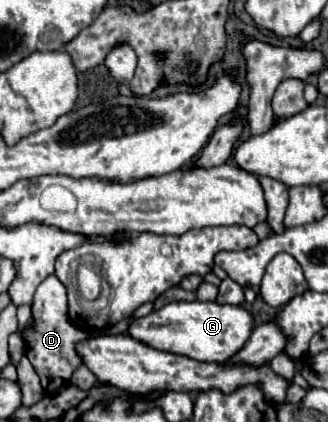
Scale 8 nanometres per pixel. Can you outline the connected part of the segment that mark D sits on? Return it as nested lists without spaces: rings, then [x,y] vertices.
[[[56,275],[46,277],[34,295],[34,303],[32,303],[32,317],[34,317],[34,325],[30,329],[24,331],[24,341],[26,341],[26,355],[30,359],[30,363],[34,365],[36,373],[42,379],[42,387],[48,393],[54,393],[56,389],[64,387],[70,379],[70,373],[74,373],[74,369],[78,369],[78,365],[82,363],[80,357],[74,351],[74,343],[86,339],[88,335],[84,331],[78,331],[70,321],[68,321],[68,305],[66,305],[66,289],[64,285],[58,281]]]

